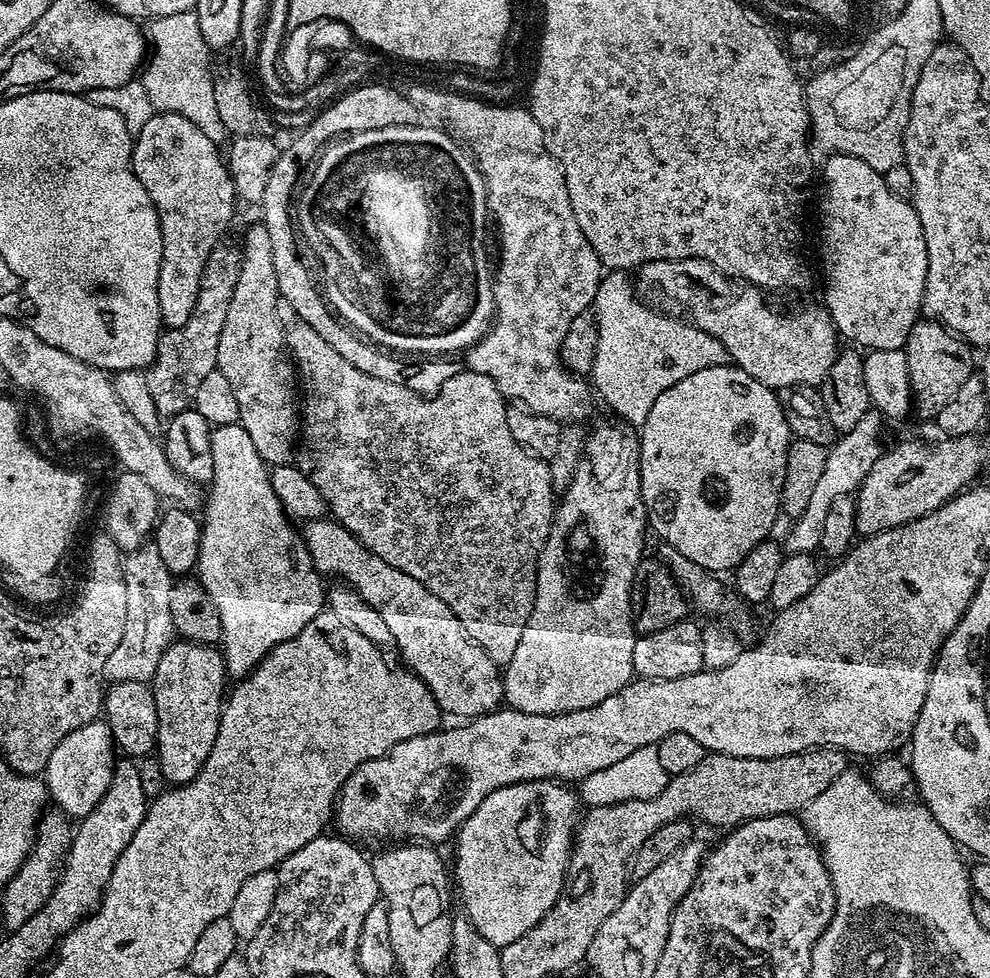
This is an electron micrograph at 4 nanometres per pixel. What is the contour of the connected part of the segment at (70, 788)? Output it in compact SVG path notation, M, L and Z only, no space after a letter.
M95 720L62 738L50 754L44 771L49 797L64 815L81 820L94 810L112 784L116 765L116 747L107 721Z

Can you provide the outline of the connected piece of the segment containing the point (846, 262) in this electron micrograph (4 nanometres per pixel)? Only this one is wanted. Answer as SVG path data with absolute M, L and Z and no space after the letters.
M837 152L825 160L828 161L824 164L824 193L820 196L820 260L824 263L823 307L827 308L837 333L845 341L864 350L903 348L910 330L921 319L924 303L928 255L922 222L915 207L894 194L894 190L886 186L883 175L866 166L862 158Z

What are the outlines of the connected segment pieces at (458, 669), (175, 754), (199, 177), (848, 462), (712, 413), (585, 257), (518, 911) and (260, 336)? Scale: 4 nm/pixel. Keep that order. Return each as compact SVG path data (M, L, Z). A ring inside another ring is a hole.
M332 536L329 540L322 541L320 548L328 555L325 560L320 557L320 552L315 546L309 547L312 567L321 574L329 572L332 576L340 575L336 577L346 582L348 587L354 588L363 600L374 610L378 610L378 614L386 621L386 626L390 626L390 634L394 634L398 652L404 655L403 663L432 691L441 713L448 715L449 712L452 716L460 716L456 718L475 718L485 716L487 712L495 712L501 707L504 698L501 665L492 661L490 654L486 654L482 646L478 646L468 637L454 610L450 610L446 602L438 598L438 594L430 594L430 590L426 590L426 586L422 586L418 578L410 578L410 574L402 574L402 570L390 566L390 562L382 562L382 558L378 558L378 554L374 554L362 541L353 539L351 543L352 549L349 550L348 557L340 556L344 552L344 544L338 537Z
M173 642L158 661L158 670L152 675L150 687L154 694L154 706L158 706L158 738L154 755L160 759L162 774L169 785L188 784L202 770L202 762L210 758L214 738L218 738L220 710L224 707L226 687L224 680L229 679L224 666L224 653L211 644L190 644Z
M156 112L152 115L140 133L132 142L132 169L146 186L146 194L150 194L150 202L154 202L154 210L158 214L158 222L162 230L162 266L158 270L158 310L165 329L181 328L190 318L198 302L198 290L202 282L202 274L210 254L221 243L224 231L236 212L238 197L234 190L234 182L228 173L228 165L221 149L190 118L182 118L182 114Z
M869 410L862 418L862 422L858 422L858 426L854 430L843 433L836 443L828 448L826 467L822 469L820 480L816 484L812 497L810 497L810 503L806 505L806 510L802 510L800 516L791 521L792 529L789 530L788 537L782 540L785 553L812 554L819 549L822 526L826 522L830 502L834 502L834 498L852 496L859 489L860 483L870 474L870 470L880 456L882 451L880 424L882 425L880 413Z
M731 363L710 366L706 370L698 370L698 374L690 374L690 378L682 378L682 382L674 382L670 390L662 390L658 398L654 398L654 406L650 406L650 414L646 414L646 422L639 429L640 438L640 497L648 515L648 527L657 532L663 543L674 546L678 554L690 558L690 562L698 562L713 574L731 573L764 540L773 535L772 527L776 519L781 519L780 495L782 482L786 478L786 454L790 443L788 423L784 417L784 407L780 405L780 396L773 389L762 386L750 374L746 374Z
M412 84L406 88L406 95L414 102L417 113L428 119L425 121L429 125L439 126L453 140L466 145L484 179L488 210L500 231L500 269L495 269L492 285L494 319L487 333L467 349L467 367L486 374L509 401L530 412L559 422L587 421L592 412L593 389L585 377L576 376L564 367L560 347L566 330L570 330L570 322L593 307L602 279L602 265L598 254L594 254L594 246L586 242L578 218L574 218L562 166L548 153L542 126L538 126L527 107L503 108L496 104L500 102L485 102L460 90L451 91L431 88L428 84Z
M531 780L530 782L518 782L510 786L502 786L498 790L494 790L494 794L487 796L482 802L482 806L478 806L478 810L474 810L474 814L470 814L470 818L466 818L466 822L461 824L458 829L454 888L458 893L459 903L460 900L464 903L462 912L463 915L470 918L474 930L478 930L478 934L482 934L482 938L486 938L486 942L490 942L498 949L505 948L510 942L518 942L518 938L522 938L522 934L526 934L526 930L534 930L534 926L538 926L538 922L542 922L542 918L554 906L554 902L558 902L560 891L564 888L565 880L568 879L568 863L572 857L572 842L574 833L578 828L578 812L576 816L578 796L573 789L571 792L568 788L571 787L554 780Z
M256 222L242 243L238 284L234 286L234 298L230 298L230 310L226 310L222 338L218 338L216 371L226 374L230 386L234 386L240 424L250 434L254 450L258 450L269 466L293 463L302 431L298 415L298 373L284 347L282 326L276 321L280 300L270 234L264 223Z

